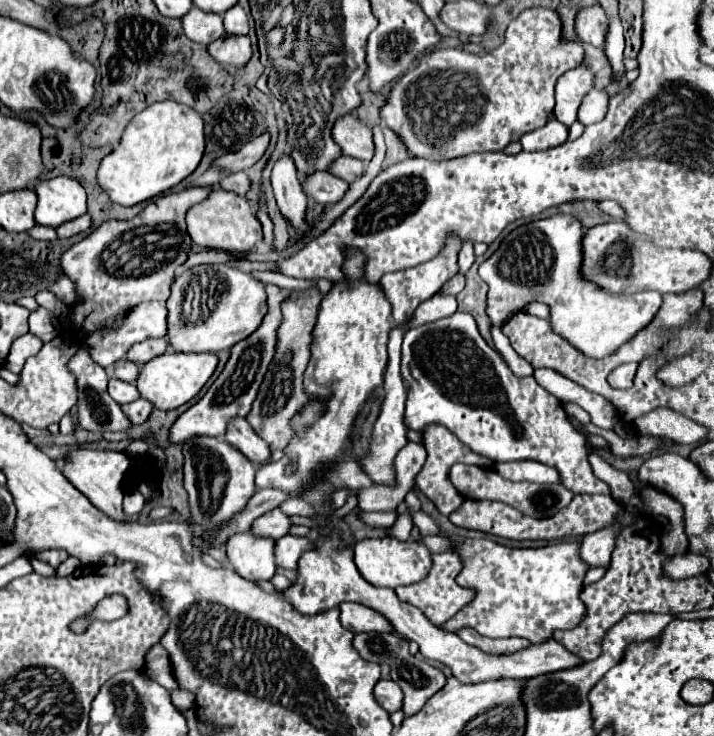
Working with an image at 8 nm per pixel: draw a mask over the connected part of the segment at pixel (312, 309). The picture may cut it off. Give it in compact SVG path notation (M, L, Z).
M316 287L306 291L290 291L288 301L282 301L282 325L278 327L278 349L260 385L252 411L246 417L252 429L268 443L272 451L284 449L290 443L290 439L294 437L290 421L296 413L300 413L306 407L306 401L310 401L310 397L306 397L304 393L304 371L310 361L310 341L314 341L310 333L314 331L320 301L322 293Z

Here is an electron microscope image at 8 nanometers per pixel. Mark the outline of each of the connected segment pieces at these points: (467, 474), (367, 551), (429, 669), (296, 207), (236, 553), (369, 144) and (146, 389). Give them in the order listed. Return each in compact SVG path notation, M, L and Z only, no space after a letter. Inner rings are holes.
M456 463L452 465L450 471L450 479L454 483L454 487L458 489L458 493L466 499L490 499L490 501L502 501L518 511L522 511L524 515L542 519L542 517L550 517L556 515L560 509L564 509L574 493L570 493L570 489L566 489L564 485L540 485L540 483L514 483L508 479L502 479L502 475L494 469L488 467L476 467L476 465L464 465L464 463Z
M392 537L382 539L364 539L354 545L354 561L360 571L360 575L370 581L376 587L390 587L396 589L398 585L412 585L426 579L430 567L432 567L432 553L430 549L424 549L422 543L408 539L398 541Z
M358 633L354 637L354 647L362 655L362 659L366 659L366 661L386 661L390 665L390 677L404 691L404 713L406 715L418 713L426 705L426 701L434 693L438 693L446 683L444 673L440 669L428 665L424 659L416 659L414 655L410 655L408 641L400 635L396 635L396 633Z
M286 155L276 161L272 169L272 187L284 219L298 231L306 225L308 197L302 193L302 185L296 177L294 161Z
M250 531L236 533L226 543L230 567L248 581L270 581L274 575L274 547L276 541L270 537L258 537Z
M344 115L336 121L332 129L332 137L348 157L356 157L366 163L374 157L372 129L362 121L354 119L352 115Z
M166 351L160 357L154 357L148 361L138 377L138 391L144 399L148 399L158 409L176 409L184 403L188 403L192 397L200 393L200 389L206 385L206 381L212 377L214 369L218 365L218 357L214 353L176 353Z

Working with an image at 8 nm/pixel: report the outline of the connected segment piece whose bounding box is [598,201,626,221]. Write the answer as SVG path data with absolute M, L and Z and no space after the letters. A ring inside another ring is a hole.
M600 201L598 203L600 205L600 209L604 211L604 213L608 213L608 215L612 215L612 217L616 217L616 219L626 219L626 213L624 213L624 209L616 203L616 201Z

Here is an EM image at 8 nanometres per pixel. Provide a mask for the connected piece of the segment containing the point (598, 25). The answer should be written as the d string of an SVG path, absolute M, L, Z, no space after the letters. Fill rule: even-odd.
M602 7L582 9L576 19L578 37L584 43L592 43L594 47L600 47L600 49L604 47L604 41L606 41L606 25L608 25L608 17Z

